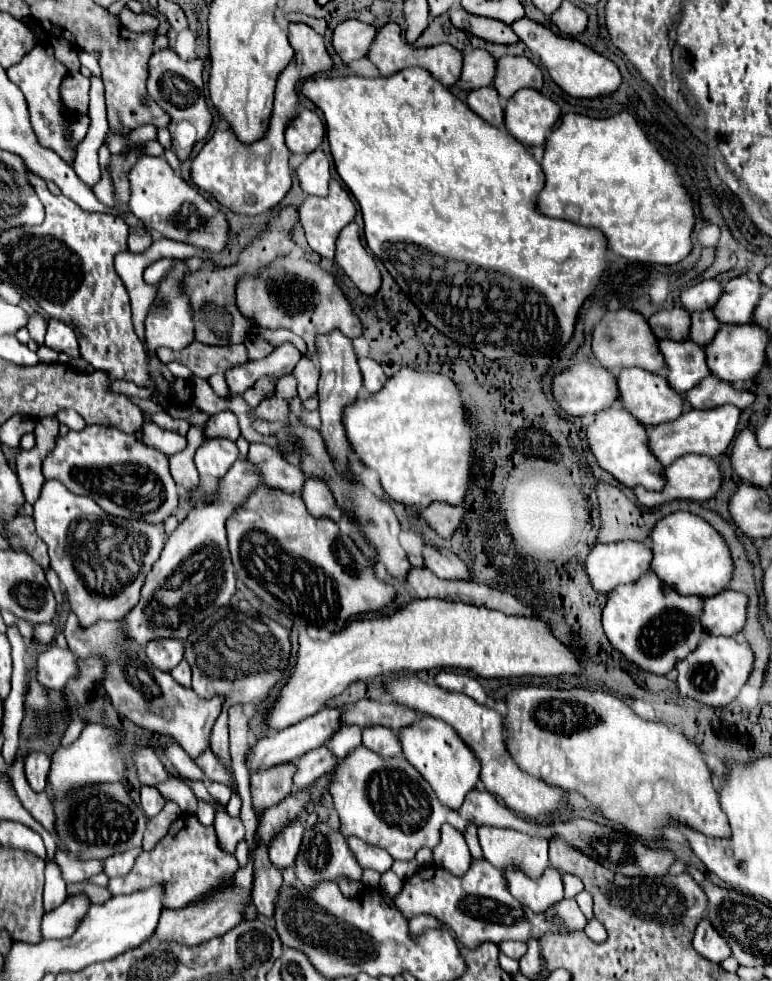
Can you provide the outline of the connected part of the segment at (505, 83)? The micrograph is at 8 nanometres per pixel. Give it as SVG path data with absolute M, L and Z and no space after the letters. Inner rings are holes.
M503 56L497 60L493 78L493 88L499 92L501 100L509 100L521 88L541 90L543 74L541 70L523 56Z

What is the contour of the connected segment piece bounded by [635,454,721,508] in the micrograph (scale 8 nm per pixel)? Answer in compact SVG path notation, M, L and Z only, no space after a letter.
M685 454L681 458L677 458L671 468L667 466L663 470L663 476L665 476L665 486L663 490L659 492L651 492L651 490L645 490L643 486L637 486L635 488L635 496L637 496L637 502L639 506L645 506L645 508L655 508L655 506L661 506L665 502L673 502L673 500L689 500L689 502L705 502L709 500L721 486L721 472L719 472L719 464L717 460L709 458L709 456L695 456L695 454Z

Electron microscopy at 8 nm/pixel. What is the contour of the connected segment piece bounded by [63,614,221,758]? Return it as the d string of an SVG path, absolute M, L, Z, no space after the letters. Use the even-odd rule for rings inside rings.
M73 614L67 616L63 634L69 642L69 650L77 658L89 656L109 656L107 676L103 678L101 686L109 694L115 710L127 718L129 722L159 734L169 734L175 742L183 746L183 750L195 758L209 746L211 728L221 714L221 698L215 696L211 700L199 698L191 688L181 686L173 680L169 672L161 672L153 668L143 652L131 640L121 640L121 622L101 622L93 628L79 628L77 618Z

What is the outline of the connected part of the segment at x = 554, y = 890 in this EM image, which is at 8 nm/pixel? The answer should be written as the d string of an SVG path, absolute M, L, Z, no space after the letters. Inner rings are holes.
M547 868L537 880L529 880L527 876L521 876L521 872L505 872L505 878L511 894L523 907L535 913L543 913L563 900L563 882L555 868Z

